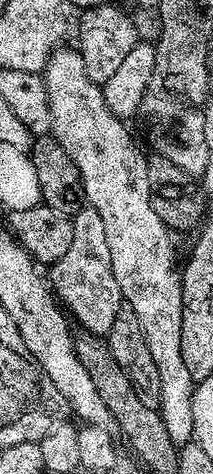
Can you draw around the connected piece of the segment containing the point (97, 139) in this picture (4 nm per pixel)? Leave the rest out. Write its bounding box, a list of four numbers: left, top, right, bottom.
[44,47,196,447]

